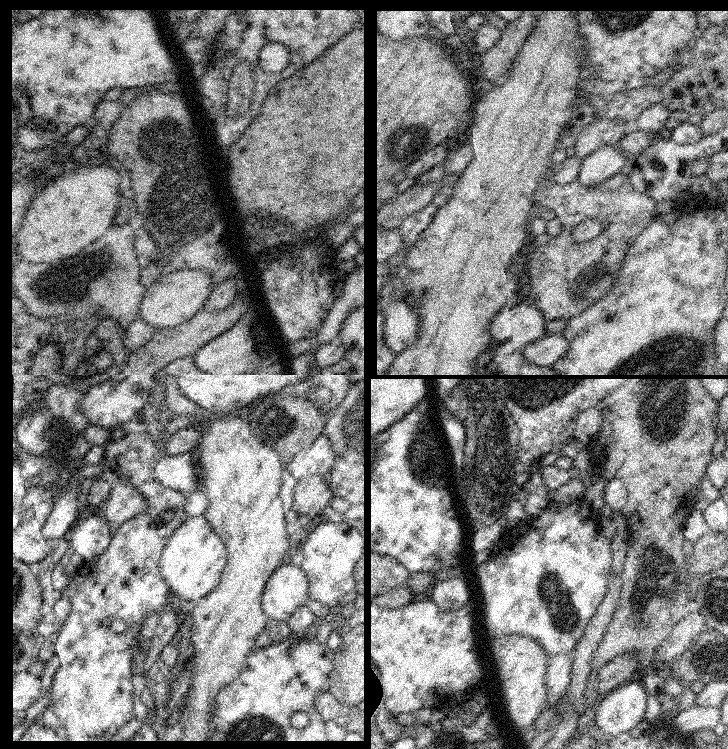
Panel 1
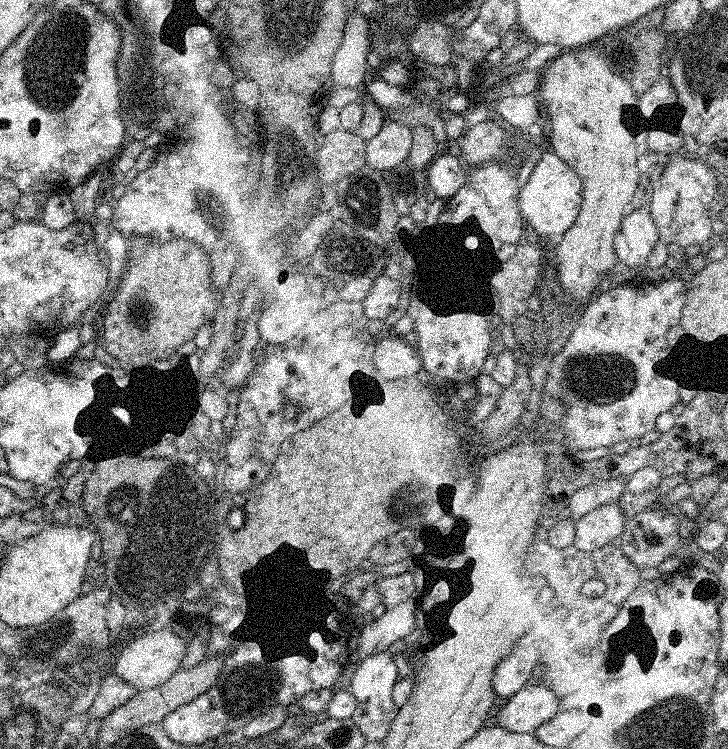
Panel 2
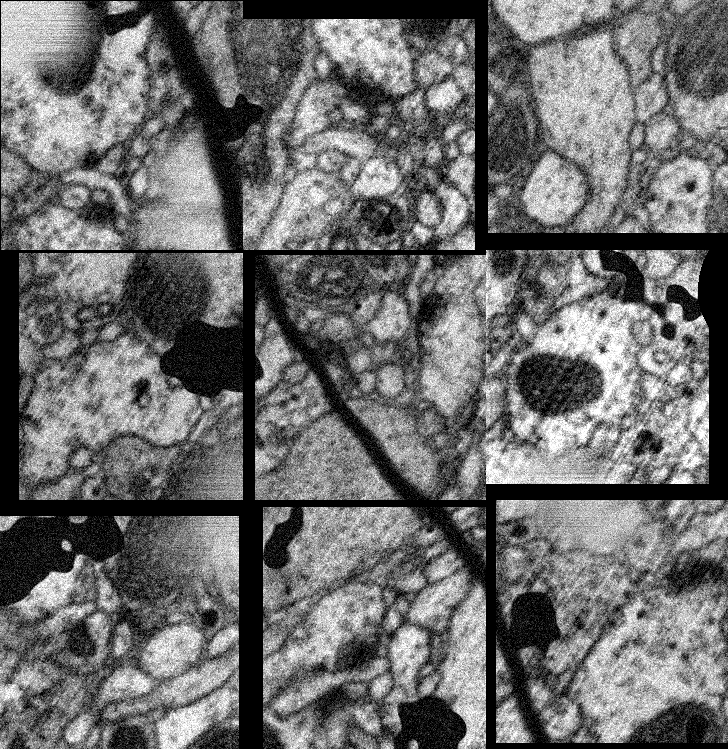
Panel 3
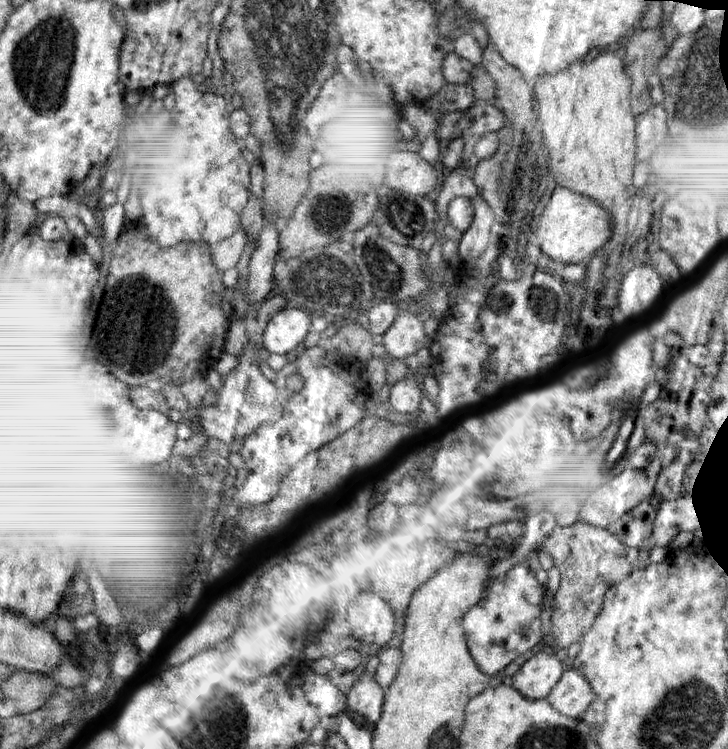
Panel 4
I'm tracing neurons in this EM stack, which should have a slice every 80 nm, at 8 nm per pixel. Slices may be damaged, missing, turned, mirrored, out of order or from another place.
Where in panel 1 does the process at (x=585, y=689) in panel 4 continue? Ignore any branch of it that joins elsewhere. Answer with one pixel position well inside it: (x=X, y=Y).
(x=546, y=352)

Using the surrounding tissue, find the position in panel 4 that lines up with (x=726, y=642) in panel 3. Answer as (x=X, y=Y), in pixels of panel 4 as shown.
(x=723, y=622)

